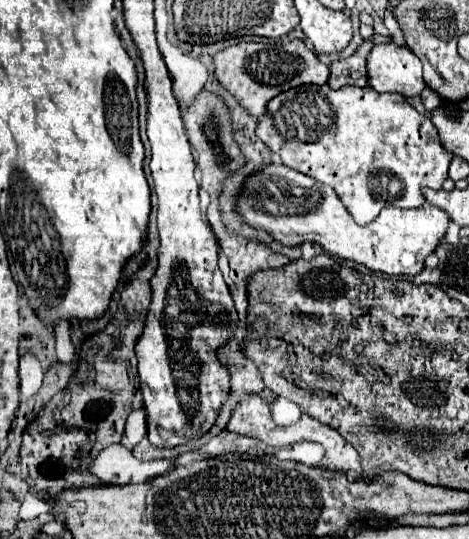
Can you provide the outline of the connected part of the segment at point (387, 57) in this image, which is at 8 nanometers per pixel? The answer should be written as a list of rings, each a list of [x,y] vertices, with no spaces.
[[[374,46],[368,54],[368,84],[378,92],[396,92],[404,98],[422,92],[422,62],[404,46]]]

